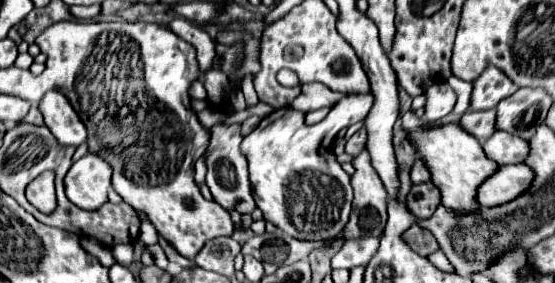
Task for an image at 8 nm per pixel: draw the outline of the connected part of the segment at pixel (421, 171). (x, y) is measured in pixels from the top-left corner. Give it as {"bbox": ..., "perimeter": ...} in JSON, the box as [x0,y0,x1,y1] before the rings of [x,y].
{"bbox":[412,157,432,183],"perimeter":[[[418,157],[414,167],[412,167],[412,181],[414,183],[426,183],[426,181],[430,181],[430,177],[432,175],[430,175],[430,171],[426,167],[426,161],[422,157]]]}

